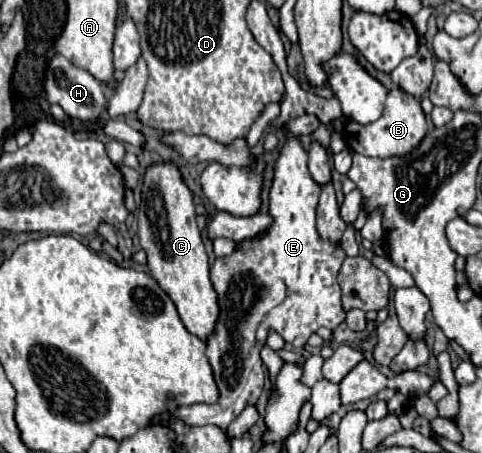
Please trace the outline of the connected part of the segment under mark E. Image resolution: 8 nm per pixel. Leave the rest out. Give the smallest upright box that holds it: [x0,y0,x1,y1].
[174,133,346,429]

